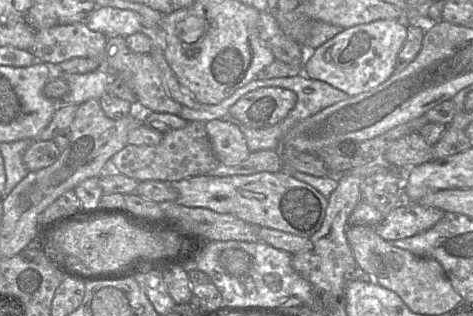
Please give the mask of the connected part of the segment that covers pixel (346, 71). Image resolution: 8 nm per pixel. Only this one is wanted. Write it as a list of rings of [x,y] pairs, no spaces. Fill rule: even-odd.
[[[385,19],[344,29],[314,52],[309,52],[303,73],[308,78],[330,84],[349,96],[369,91],[394,74],[398,53],[407,40],[407,27]]]

